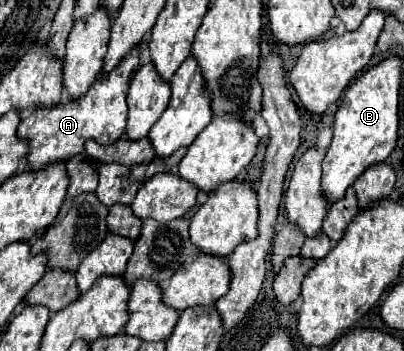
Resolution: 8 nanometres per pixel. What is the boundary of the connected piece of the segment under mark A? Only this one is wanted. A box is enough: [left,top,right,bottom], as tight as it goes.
[16,49,140,171]

